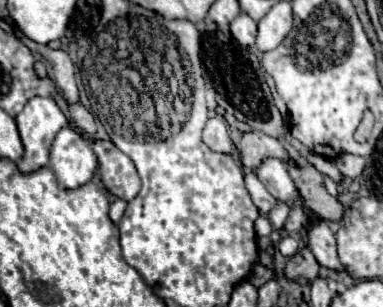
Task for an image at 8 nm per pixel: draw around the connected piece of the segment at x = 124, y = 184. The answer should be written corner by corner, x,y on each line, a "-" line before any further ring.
94,141
94,151
100,159
100,179
104,187
118,199
132,201
140,189
140,177
130,157
126,157
112,141

